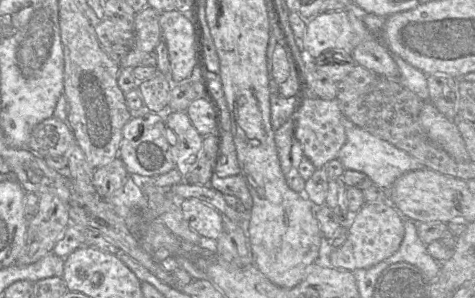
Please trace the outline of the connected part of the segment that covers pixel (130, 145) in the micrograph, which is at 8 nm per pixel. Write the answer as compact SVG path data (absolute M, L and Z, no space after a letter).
M146 109L133 112L133 117L123 127L119 157L125 164L129 175L154 177L175 168L173 147L167 139L167 126L163 113L147 112Z

